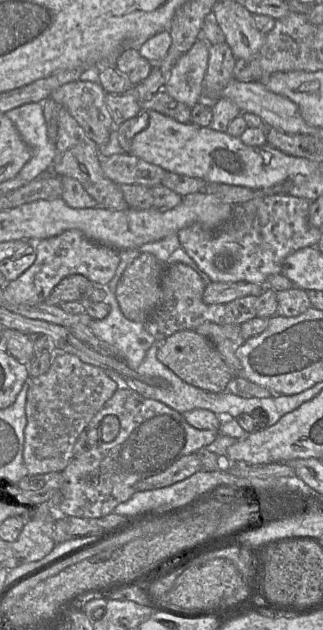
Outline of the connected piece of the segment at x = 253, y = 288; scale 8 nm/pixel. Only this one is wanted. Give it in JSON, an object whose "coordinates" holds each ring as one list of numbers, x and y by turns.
{"coordinates":[[209,282,202,299,206,304,224,304,246,296,258,297,265,289,262,284,248,282]]}

